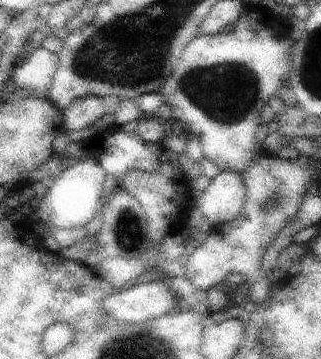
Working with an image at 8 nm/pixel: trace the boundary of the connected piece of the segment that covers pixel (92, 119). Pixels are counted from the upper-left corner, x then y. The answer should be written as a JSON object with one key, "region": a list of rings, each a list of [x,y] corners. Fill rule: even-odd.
{"region":[[[84,97],[74,103],[70,103],[62,111],[62,131],[78,131],[86,129],[94,123],[100,123],[100,119],[106,115],[106,107],[102,97]]]}

